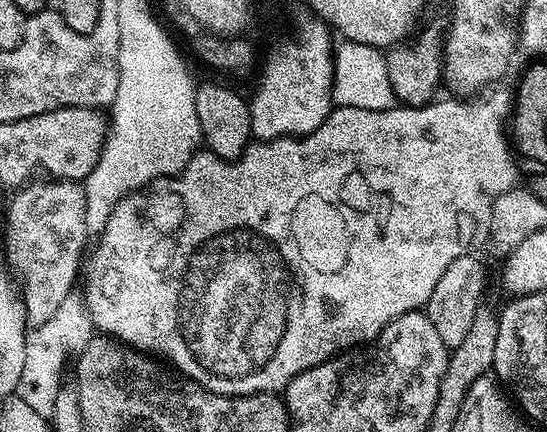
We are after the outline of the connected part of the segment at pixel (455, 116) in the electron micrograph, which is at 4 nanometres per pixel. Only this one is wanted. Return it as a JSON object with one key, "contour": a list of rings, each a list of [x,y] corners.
{"contour":[[[448,96],[448,97],[449,97],[449,98],[445,98],[445,99],[443,99],[443,100],[442,100],[442,102],[440,102],[440,100],[434,100],[434,101],[432,101],[432,102],[430,102],[430,104],[429,104],[429,105],[426,105],[426,106],[423,106],[423,107],[411,107],[411,106],[407,106],[407,105],[402,105],[402,104],[397,104],[397,105],[394,105],[394,107],[393,107],[393,109],[391,109],[391,110],[368,110],[368,109],[367,109],[367,108],[351,108],[351,107],[350,107],[350,106],[337,106],[337,107],[336,107],[336,108],[334,108],[334,109],[332,109],[332,110],[330,110],[330,112],[329,112],[329,115],[327,115],[327,117],[326,117],[326,118],[325,118],[325,119],[324,119],[324,120],[323,120],[323,124],[319,124],[319,128],[315,128],[315,132],[311,132],[311,133],[310,133],[310,134],[302,134],[302,135],[300,135],[300,137],[296,137],[296,138],[272,138],[272,139],[271,139],[271,140],[270,140],[270,142],[263,142],[263,141],[260,141],[260,140],[257,140],[257,141],[254,141],[254,142],[253,142],[253,143],[252,143],[252,144],[250,144],[250,145],[248,145],[248,146],[246,146],[246,147],[245,147],[245,150],[244,150],[244,151],[243,151],[243,152],[242,152],[242,154],[241,154],[241,155],[240,155],[240,156],[239,156],[239,157],[237,157],[237,159],[235,159],[235,160],[226,160],[226,159],[224,159],[224,158],[221,158],[221,157],[220,157],[220,156],[219,156],[219,155],[217,155],[217,154],[211,154],[211,153],[208,153],[208,152],[198,152],[198,153],[196,153],[196,154],[194,154],[194,156],[193,156],[193,159],[192,159],[192,160],[191,160],[191,161],[189,161],[189,163],[188,163],[188,164],[186,164],[186,165],[185,165],[185,168],[184,168],[184,170],[182,170],[182,171],[181,171],[181,173],[179,173],[179,174],[174,174],[174,175],[172,175],[172,176],[170,176],[170,177],[168,177],[168,178],[157,178],[157,179],[155,179],[155,180],[154,180],[154,182],[151,182],[151,183],[149,183],[149,185],[148,185],[148,186],[146,186],[146,187],[144,187],[144,189],[142,189],[142,190],[141,190],[141,191],[140,191],[140,192],[131,192],[131,193],[129,193],[129,195],[128,195],[128,196],[126,196],[126,197],[125,197],[125,198],[124,198],[124,199],[123,199],[123,200],[119,200],[119,204],[118,204],[118,205],[117,205],[117,206],[116,206],[116,208],[115,208],[115,209],[113,209],[113,211],[112,211],[112,212],[111,212],[111,216],[110,216],[110,217],[109,217],[109,219],[108,219],[108,220],[107,220],[107,224],[106,224],[106,225],[105,225],[105,228],[104,228],[104,230],[102,230],[102,231],[100,231],[100,234],[99,234],[99,237],[98,237],[98,238],[101,238],[101,239],[99,239],[99,240],[98,240],[98,242],[97,242],[97,243],[95,243],[95,244],[94,244],[94,246],[93,246],[93,243],[92,243],[92,246],[91,246],[91,249],[90,249],[90,250],[89,250],[89,251],[88,251],[88,254],[87,254],[87,261],[86,261],[86,262],[85,262],[85,263],[84,263],[84,266],[83,266],[83,280],[84,280],[84,276],[85,276],[85,294],[84,294],[84,293],[83,293],[83,305],[84,305],[84,307],[85,307],[85,309],[86,309],[86,311],[87,311],[87,313],[88,313],[88,315],[89,315],[89,320],[90,320],[90,323],[92,323],[92,325],[93,325],[93,326],[94,326],[94,327],[95,327],[95,326],[96,326],[96,325],[97,325],[97,326],[98,326],[98,328],[99,328],[99,329],[101,329],[101,330],[98,330],[98,331],[101,331],[101,332],[102,332],[102,333],[103,333],[103,334],[104,334],[104,335],[107,335],[107,336],[110,336],[110,337],[115,337],[115,338],[117,338],[117,340],[118,340],[118,341],[121,341],[121,342],[124,342],[124,343],[125,343],[125,345],[127,345],[127,346],[131,346],[131,347],[133,347],[133,349],[135,349],[135,350],[139,350],[139,351],[142,351],[142,352],[148,352],[148,353],[149,353],[149,354],[150,354],[150,355],[153,355],[153,356],[157,356],[157,355],[156,355],[156,354],[162,354],[162,356],[163,356],[163,357],[165,357],[165,358],[170,358],[170,360],[171,360],[171,361],[173,361],[173,362],[174,362],[174,364],[175,364],[175,365],[177,365],[177,366],[178,366],[178,368],[179,368],[179,369],[181,369],[181,370],[178,370],[178,371],[180,371],[180,373],[181,373],[181,374],[182,374],[182,375],[184,375],[184,377],[187,377],[187,378],[190,378],[190,380],[191,380],[191,381],[193,381],[193,382],[197,382],[197,383],[198,383],[198,384],[200,384],[200,385],[201,385],[201,386],[205,386],[205,387],[206,387],[206,388],[207,388],[207,389],[209,389],[209,390],[211,390],[211,391],[213,391],[213,392],[215,392],[215,393],[216,393],[216,394],[231,394],[231,395],[234,395],[234,394],[267,394],[267,393],[270,393],[270,392],[281,392],[281,391],[284,391],[284,389],[285,389],[285,387],[286,387],[286,386],[288,386],[288,384],[289,384],[289,381],[291,381],[291,379],[292,379],[292,378],[294,378],[294,377],[295,377],[295,376],[297,376],[297,375],[299,375],[299,374],[301,374],[301,373],[303,373],[303,371],[304,371],[304,370],[306,370],[306,369],[307,369],[307,368],[311,368],[311,367],[312,367],[312,366],[317,366],[317,365],[319,365],[319,364],[320,364],[320,362],[325,362],[325,361],[327,361],[327,359],[328,359],[328,358],[331,358],[331,357],[333,357],[333,356],[334,356],[334,355],[340,355],[340,354],[341,354],[341,353],[342,353],[342,352],[345,352],[345,351],[348,351],[348,350],[349,350],[349,349],[350,349],[350,348],[357,348],[357,347],[360,347],[360,346],[361,346],[361,345],[362,345],[362,344],[368,344],[368,343],[370,343],[370,342],[372,342],[372,341],[373,341],[373,339],[374,339],[374,338],[377,338],[377,337],[378,337],[378,336],[380,336],[380,335],[381,335],[381,330],[382,330],[382,328],[384,328],[384,327],[385,327],[385,326],[390,326],[390,324],[391,324],[391,323],[393,323],[393,321],[394,321],[394,320],[396,320],[396,318],[398,318],[398,317],[399,317],[399,316],[403,316],[403,315],[404,315],[404,314],[409,314],[409,313],[410,313],[410,312],[411,312],[411,311],[412,311],[412,310],[421,310],[421,309],[422,309],[422,307],[424,307],[424,306],[425,306],[425,305],[426,305],[426,302],[427,302],[427,301],[428,301],[428,299],[429,299],[429,297],[430,297],[430,296],[431,296],[431,294],[432,294],[432,292],[434,292],[434,290],[435,290],[435,286],[436,286],[436,285],[437,285],[437,283],[439,283],[439,280],[440,280],[440,277],[441,277],[441,276],[443,276],[443,272],[445,272],[445,271],[446,271],[446,270],[447,270],[447,266],[448,266],[448,265],[449,265],[449,264],[451,264],[451,262],[452,262],[452,261],[453,261],[453,260],[455,260],[455,258],[456,258],[456,257],[459,257],[459,256],[460,256],[460,255],[461,255],[461,254],[473,254],[473,253],[474,253],[474,251],[476,251],[476,250],[477,250],[477,249],[475,249],[475,248],[476,248],[476,246],[481,246],[481,245],[483,245],[483,244],[484,244],[484,245],[486,245],[486,242],[487,242],[487,239],[488,239],[488,236],[489,236],[489,229],[490,229],[490,228],[491,228],[491,208],[492,208],[492,207],[493,207],[493,202],[494,202],[494,200],[496,200],[496,198],[497,198],[497,197],[499,197],[499,196],[500,196],[500,195],[501,195],[501,194],[502,194],[502,193],[503,193],[503,192],[507,192],[507,191],[508,191],[508,190],[512,190],[512,189],[514,189],[514,187],[516,187],[516,186],[517,186],[517,183],[516,183],[516,182],[514,182],[514,180],[513,180],[513,165],[512,165],[512,164],[511,164],[511,159],[509,159],[509,157],[507,157],[507,156],[506,156],[506,155],[505,155],[505,149],[503,149],[503,146],[502,146],[502,144],[501,144],[501,129],[500,129],[500,123],[499,123],[499,122],[498,122],[498,119],[497,119],[497,118],[496,118],[496,117],[495,117],[495,116],[494,116],[494,115],[493,115],[493,117],[492,117],[492,116],[491,116],[491,112],[490,112],[490,110],[489,110],[489,109],[490,109],[490,107],[489,107],[489,106],[488,106],[488,105],[487,105],[487,104],[481,104],[481,103],[479,103],[479,102],[465,102],[465,101],[464,101],[464,100],[458,100],[458,99],[457,99],[457,98],[456,98],[456,97],[453,97],[453,96]]]}

